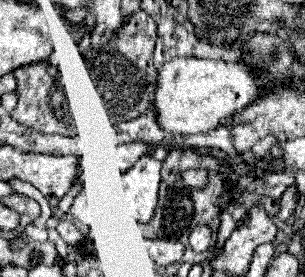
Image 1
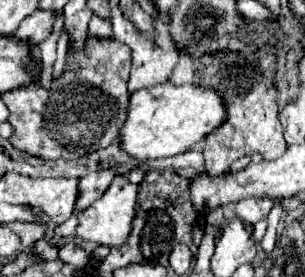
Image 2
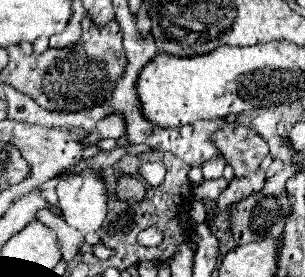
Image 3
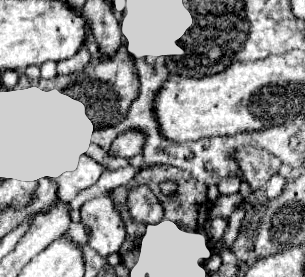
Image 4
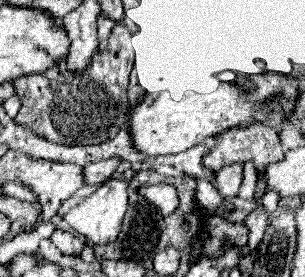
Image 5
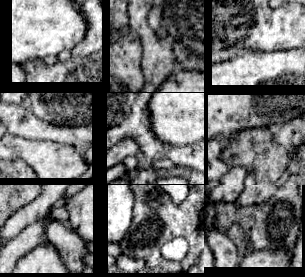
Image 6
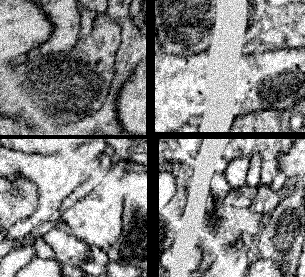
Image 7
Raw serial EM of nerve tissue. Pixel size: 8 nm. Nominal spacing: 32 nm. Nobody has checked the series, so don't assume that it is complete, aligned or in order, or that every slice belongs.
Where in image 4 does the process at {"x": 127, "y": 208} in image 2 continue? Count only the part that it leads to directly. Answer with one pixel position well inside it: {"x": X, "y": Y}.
{"x": 107, "y": 229}

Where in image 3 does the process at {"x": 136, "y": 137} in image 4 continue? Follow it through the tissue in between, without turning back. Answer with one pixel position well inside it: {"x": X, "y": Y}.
{"x": 114, "y": 126}

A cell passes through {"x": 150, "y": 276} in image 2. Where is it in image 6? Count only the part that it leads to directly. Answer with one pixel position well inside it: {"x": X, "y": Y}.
{"x": 129, "y": 265}

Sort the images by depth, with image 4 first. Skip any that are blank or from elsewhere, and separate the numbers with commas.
4, 3, 6, 7, 5, 1, 2

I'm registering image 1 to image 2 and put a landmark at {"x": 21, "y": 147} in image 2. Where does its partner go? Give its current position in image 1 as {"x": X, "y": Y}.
{"x": 18, "y": 122}

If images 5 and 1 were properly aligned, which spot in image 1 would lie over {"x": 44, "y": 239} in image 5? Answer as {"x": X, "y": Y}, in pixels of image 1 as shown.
{"x": 52, "y": 231}

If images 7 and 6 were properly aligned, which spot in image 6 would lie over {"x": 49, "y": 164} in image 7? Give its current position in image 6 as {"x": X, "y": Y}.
{"x": 48, "y": 152}

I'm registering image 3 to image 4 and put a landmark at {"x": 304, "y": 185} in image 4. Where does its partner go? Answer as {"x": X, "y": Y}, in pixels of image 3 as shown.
{"x": 286, "y": 176}

